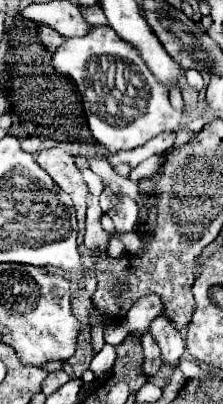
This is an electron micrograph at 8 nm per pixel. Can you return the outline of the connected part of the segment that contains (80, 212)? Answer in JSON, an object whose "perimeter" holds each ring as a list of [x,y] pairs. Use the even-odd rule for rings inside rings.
{"perimeter":[[[45,149],[37,155],[37,163],[49,173],[49,177],[65,191],[71,195],[75,209],[77,209],[77,219],[79,225],[85,221],[85,199],[87,199],[87,183],[81,181],[81,171],[77,165],[73,165],[73,157],[65,153],[63,149]]]}

